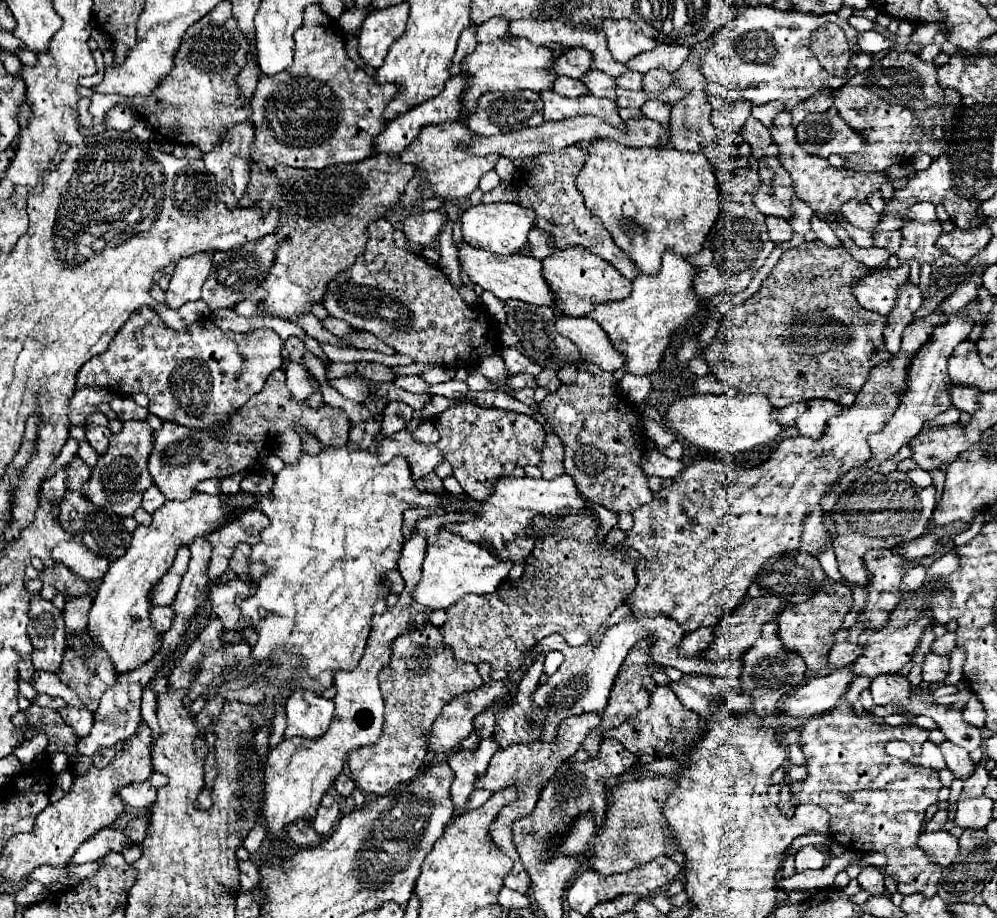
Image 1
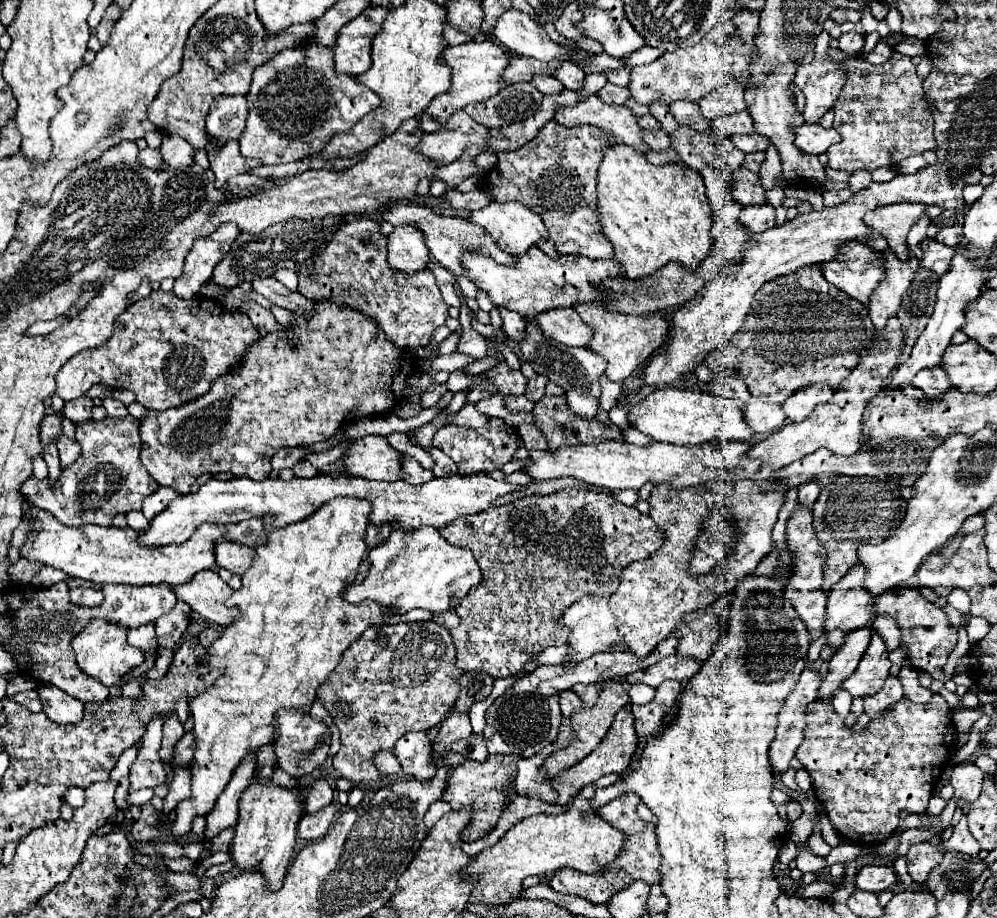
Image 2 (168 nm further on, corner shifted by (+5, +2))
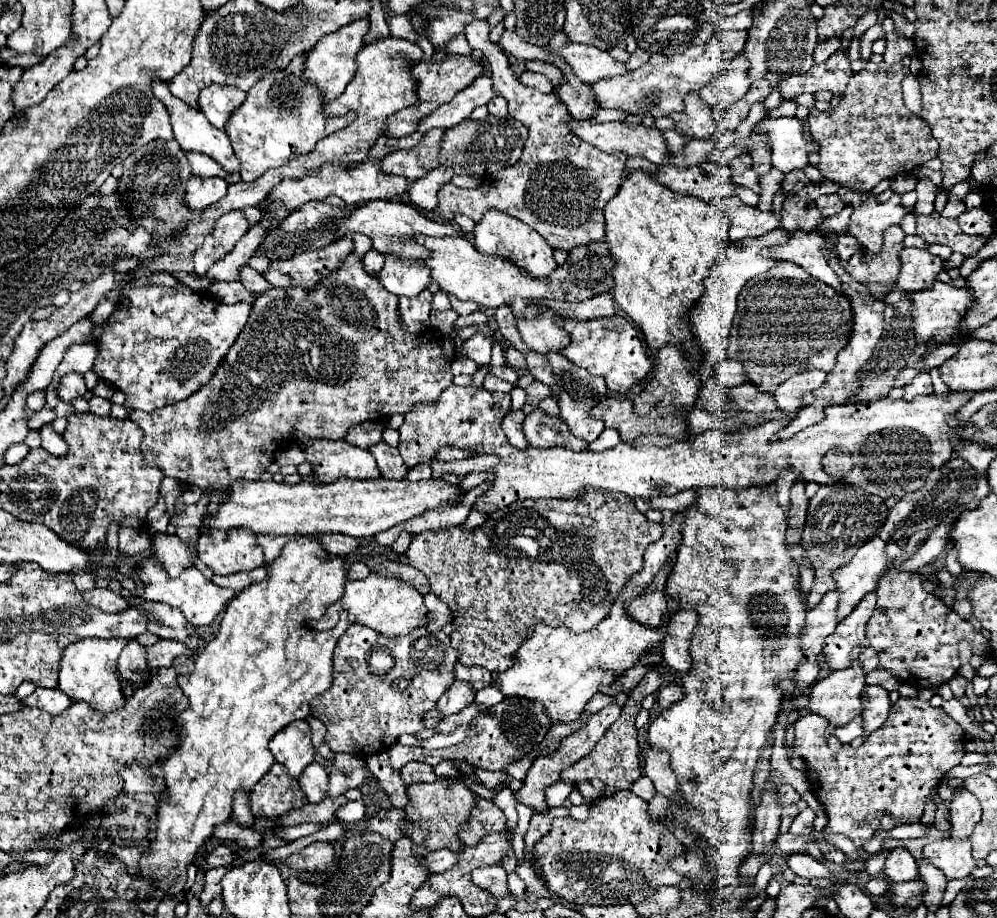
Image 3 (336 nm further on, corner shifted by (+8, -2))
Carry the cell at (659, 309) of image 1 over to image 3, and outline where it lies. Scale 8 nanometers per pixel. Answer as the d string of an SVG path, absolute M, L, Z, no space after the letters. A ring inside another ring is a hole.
M559 317L557 325L571 333L571 343L561 351L577 367L585 367L589 373L605 379L611 391L627 391L635 381L643 379L653 369L653 359L645 353L645 345L637 335L637 329L627 319L591 319L579 321L571 317Z

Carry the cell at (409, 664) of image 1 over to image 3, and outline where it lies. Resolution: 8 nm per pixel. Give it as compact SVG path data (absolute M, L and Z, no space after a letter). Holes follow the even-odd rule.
M349 625L333 653L333 685L311 701L311 715L319 717L327 727L325 743L333 753L371 755L389 751L403 733L419 733L425 729L423 713L427 713L427 709L435 709L437 699L451 687L451 681L455 681L453 671L457 659L459 651L443 631L429 633L425 627L419 627L407 637L383 637L365 625Z

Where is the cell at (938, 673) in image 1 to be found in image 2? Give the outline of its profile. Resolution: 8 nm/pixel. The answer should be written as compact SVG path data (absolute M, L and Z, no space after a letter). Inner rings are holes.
M918 588L886 591L886 593L882 593L882 597L876 597L875 605L878 615L890 615L896 621L896 625L900 627L900 633L902 633L900 639L906 639L906 659L910 661L910 665L916 671L926 671L932 675L932 679L945 681L968 669L968 661L960 659L953 675L945 675L942 671L952 649L956 647L958 633L956 633L956 627L950 623L948 615L944 613L944 609L926 601L920 595Z

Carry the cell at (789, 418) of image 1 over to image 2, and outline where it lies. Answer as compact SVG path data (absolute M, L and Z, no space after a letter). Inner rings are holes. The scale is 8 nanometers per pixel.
M746 403L742 411L746 425L756 433L772 433L780 429L786 421L780 405L772 405L772 403L754 403L754 407L752 403Z

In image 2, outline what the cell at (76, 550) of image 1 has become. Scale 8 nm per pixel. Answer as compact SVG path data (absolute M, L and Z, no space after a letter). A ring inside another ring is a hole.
M24 505L22 509L24 519L28 523L28 537L20 549L20 555L30 561L38 561L56 569L62 569L70 577L78 577L84 581L96 583L118 583L118 585L180 585L190 581L194 573L204 569L216 569L214 561L214 543L218 537L238 541L242 545L262 545L268 541L268 533L260 519L242 521L236 525L214 525L204 523L200 525L192 537L180 545L162 545L150 547L140 545L138 537L140 531L130 527L116 529L116 527L100 527L100 525L86 525L82 529L66 527L52 517L52 513L44 513L42 509L30 509Z

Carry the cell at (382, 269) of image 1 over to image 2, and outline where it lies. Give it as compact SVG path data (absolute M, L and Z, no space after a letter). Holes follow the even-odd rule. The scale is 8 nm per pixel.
M370 219L344 223L314 259L302 263L298 267L298 291L310 301L332 299L338 305L348 303L360 309L374 317L386 337L400 349L428 345L432 331L448 319L448 305L440 295L432 271L424 269L410 277L394 273L386 261L386 237L380 235L378 223Z

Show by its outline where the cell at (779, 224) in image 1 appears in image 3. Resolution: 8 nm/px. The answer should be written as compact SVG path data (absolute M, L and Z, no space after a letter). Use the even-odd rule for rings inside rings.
M715 197L711 205L715 205L723 215L729 217L733 243L747 239L747 237L761 237L763 233L781 227L773 211L761 211L757 207L749 207L747 203L743 203L737 197L731 197L731 199Z

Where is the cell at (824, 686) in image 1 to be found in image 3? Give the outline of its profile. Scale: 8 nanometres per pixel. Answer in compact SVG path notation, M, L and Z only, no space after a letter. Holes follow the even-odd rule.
M869 593L859 601L859 605L853 609L845 621L841 621L825 641L823 653L829 669L847 669L853 661L857 661L859 653L867 647L867 637L865 637L865 625L873 613L877 595Z

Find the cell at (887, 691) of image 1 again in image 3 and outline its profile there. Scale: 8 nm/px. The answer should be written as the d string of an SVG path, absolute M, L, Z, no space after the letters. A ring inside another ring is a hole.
M873 685L863 691L863 729L867 733L879 729L883 721L887 721L887 713L891 709L891 699L889 691L883 689L881 685Z

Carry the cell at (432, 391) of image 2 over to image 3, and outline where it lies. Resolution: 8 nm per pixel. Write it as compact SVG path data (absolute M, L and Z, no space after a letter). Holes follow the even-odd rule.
M359 233L359 235L353 235L353 241L355 241L353 257L349 257L341 269L337 269L335 273L325 277L315 289L307 291L307 289L297 289L297 287L295 289L273 287L267 293L257 295L257 301L255 301L255 305L251 309L247 327L237 337L235 345L231 347L231 351L227 353L227 357L219 365L219 369L215 371L213 379L207 385L203 385L195 395L191 395L185 401L179 401L175 405L167 405L163 409L155 409L153 413L131 411L129 419L143 429L141 451L143 451L143 457L145 457L145 461L149 465L159 467L165 477L171 477L175 481L183 481L187 485L199 485L201 489L211 487L213 493L221 493L235 479L247 479L247 481L259 479L267 471L271 461L275 459L277 449L281 445L285 445L285 443L309 441L309 439L331 439L331 441L343 439L351 425L359 425L359 423L365 423L365 421L377 421L379 415L381 415L381 419L387 419L393 413L403 413L405 415L405 413L409 413L413 409L413 405L419 405L419 403L429 405L431 401L437 401L437 397L447 387L451 387L453 375L449 373L449 367L443 361L441 339L437 339L437 335L431 333L431 331L427 331L427 333L423 333L419 337L403 333L403 329L399 327L399 317L397 317L397 297L393 293L389 293L387 289L383 289L383 285L363 269L361 257L371 249L371 239L367 235Z

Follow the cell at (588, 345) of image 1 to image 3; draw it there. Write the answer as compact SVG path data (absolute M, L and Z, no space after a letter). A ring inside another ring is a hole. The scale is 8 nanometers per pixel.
M545 309L535 319L517 321L517 329L529 349L537 353L559 351L569 343L569 335L555 325L555 313L551 309Z

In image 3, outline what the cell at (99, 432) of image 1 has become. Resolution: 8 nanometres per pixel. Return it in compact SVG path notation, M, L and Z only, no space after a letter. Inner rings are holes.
M69 373L65 377L61 377L61 385L57 389L57 395L63 403L73 403L77 397L83 397L87 393L85 381L81 373Z

